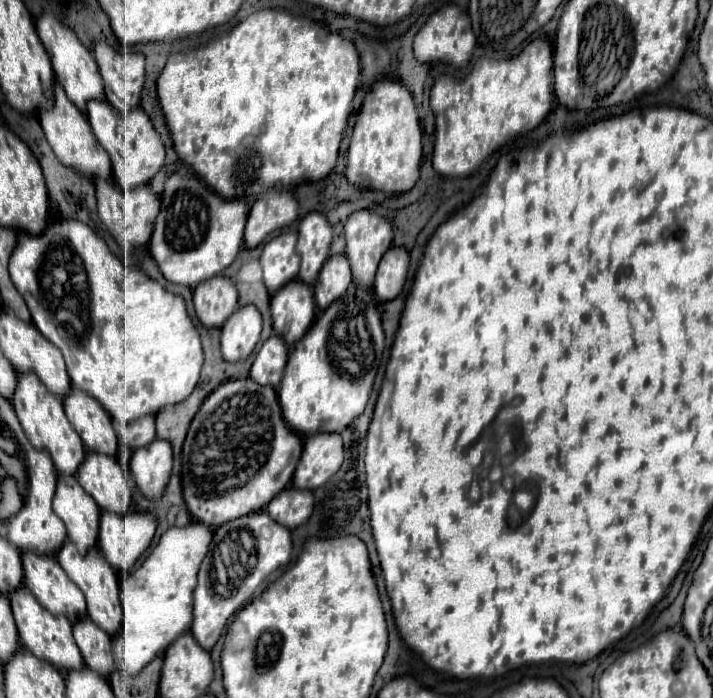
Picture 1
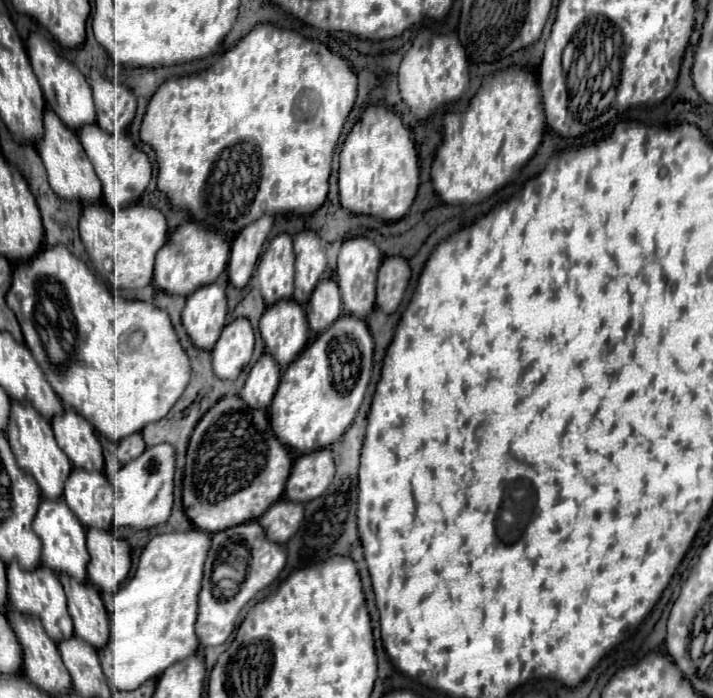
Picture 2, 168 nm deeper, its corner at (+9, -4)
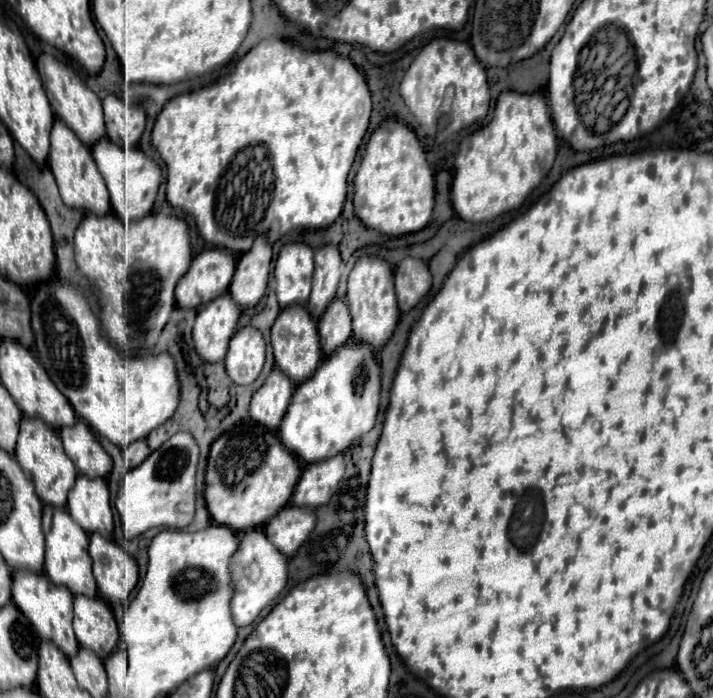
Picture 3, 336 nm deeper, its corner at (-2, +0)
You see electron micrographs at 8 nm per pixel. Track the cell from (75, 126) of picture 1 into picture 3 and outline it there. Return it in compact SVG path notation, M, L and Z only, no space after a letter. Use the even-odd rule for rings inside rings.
M60 119L54 121L50 141L52 141L52 149L50 149L48 161L50 161L50 169L56 177L56 183L58 183L58 189L60 189L64 203L68 203L68 207L76 207L76 209L82 209L82 211L94 213L94 215L110 213L112 211L110 195L108 195L104 177L100 175L100 171L92 159L90 147L80 143L76 133L66 123L62 123Z

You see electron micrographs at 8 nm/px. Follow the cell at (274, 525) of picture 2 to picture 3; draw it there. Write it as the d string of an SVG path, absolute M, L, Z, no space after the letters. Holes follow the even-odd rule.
M286 505L268 521L264 533L282 555L292 557L314 529L314 523L316 515L312 509Z

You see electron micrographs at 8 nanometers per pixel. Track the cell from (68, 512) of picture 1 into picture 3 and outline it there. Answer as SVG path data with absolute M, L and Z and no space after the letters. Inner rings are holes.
M44 507L42 517L46 533L46 563L44 571L56 585L66 585L72 593L82 593L88 597L98 595L98 587L92 575L92 561L88 559L88 533L68 515L66 507Z

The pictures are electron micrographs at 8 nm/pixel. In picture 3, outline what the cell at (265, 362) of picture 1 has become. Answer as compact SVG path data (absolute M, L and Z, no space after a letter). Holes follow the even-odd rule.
M272 369L268 379L252 397L250 417L266 427L278 427L288 407L288 399L292 397L292 387L294 383L280 369Z

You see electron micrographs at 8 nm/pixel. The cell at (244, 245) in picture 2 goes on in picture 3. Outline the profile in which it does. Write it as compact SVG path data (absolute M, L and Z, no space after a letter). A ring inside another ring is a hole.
M258 235L250 251L242 253L232 277L230 295L240 303L240 307L252 307L266 295L268 275L270 275L272 247L268 235Z

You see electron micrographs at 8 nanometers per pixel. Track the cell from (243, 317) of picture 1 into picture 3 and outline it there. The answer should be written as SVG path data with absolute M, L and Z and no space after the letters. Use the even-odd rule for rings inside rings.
M246 325L230 341L226 353L226 373L238 385L250 385L262 371L266 343L262 333Z

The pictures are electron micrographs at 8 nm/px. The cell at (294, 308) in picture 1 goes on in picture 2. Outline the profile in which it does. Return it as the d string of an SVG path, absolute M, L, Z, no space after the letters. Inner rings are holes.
M281 299L281 303L267 307L259 321L259 331L265 343L265 353L271 355L281 369L289 367L309 343L305 309L293 299Z

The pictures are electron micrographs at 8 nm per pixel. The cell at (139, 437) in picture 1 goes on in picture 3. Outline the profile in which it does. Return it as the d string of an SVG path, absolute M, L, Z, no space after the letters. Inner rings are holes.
M138 439L138 441L134 441L132 445L126 447L126 451L124 451L124 461L126 461L128 467L136 467L136 465L140 465L148 455L150 455L150 449L148 449L146 439Z

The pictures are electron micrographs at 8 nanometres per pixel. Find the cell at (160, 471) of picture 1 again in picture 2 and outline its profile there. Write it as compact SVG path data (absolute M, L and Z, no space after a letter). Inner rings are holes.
M161 443L145 449L141 457L121 467L117 473L117 481L113 483L113 491L117 495L117 503L113 505L113 527L123 529L151 529L167 523L173 511L173 483L175 483L175 447L169 443Z

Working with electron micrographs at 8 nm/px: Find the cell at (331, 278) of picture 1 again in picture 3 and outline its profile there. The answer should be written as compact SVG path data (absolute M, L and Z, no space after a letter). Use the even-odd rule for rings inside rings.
M332 299L332 303L326 307L324 315L318 319L318 333L322 351L330 355L340 347L340 343L346 343L352 337L352 325L350 325L350 311L344 299Z

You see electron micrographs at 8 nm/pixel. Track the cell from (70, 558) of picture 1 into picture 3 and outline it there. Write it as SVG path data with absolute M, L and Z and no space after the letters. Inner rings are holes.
M76 595L74 599L74 631L82 647L100 655L103 663L118 641L116 619L102 597Z

